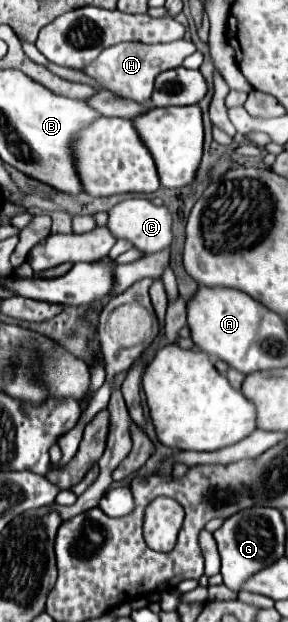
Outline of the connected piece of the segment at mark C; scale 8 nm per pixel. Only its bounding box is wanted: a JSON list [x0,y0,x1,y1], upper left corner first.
[107,198,173,254]

